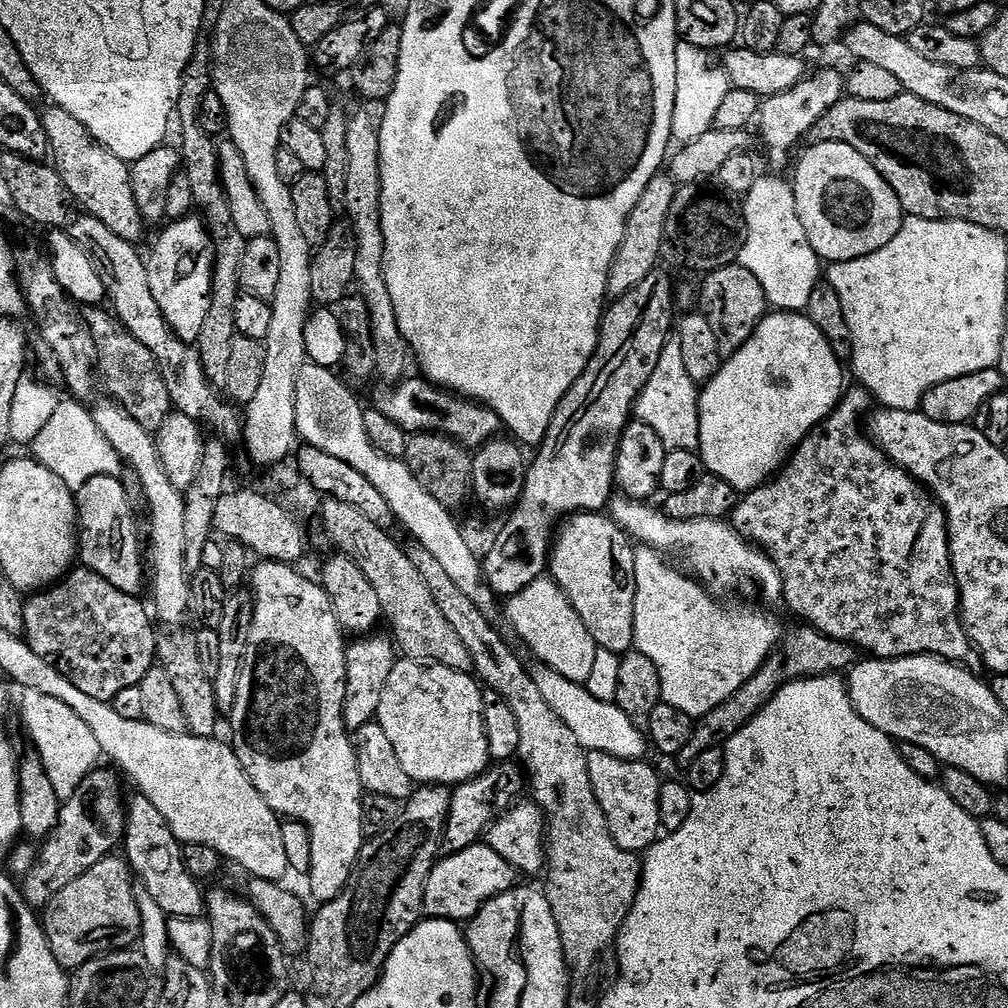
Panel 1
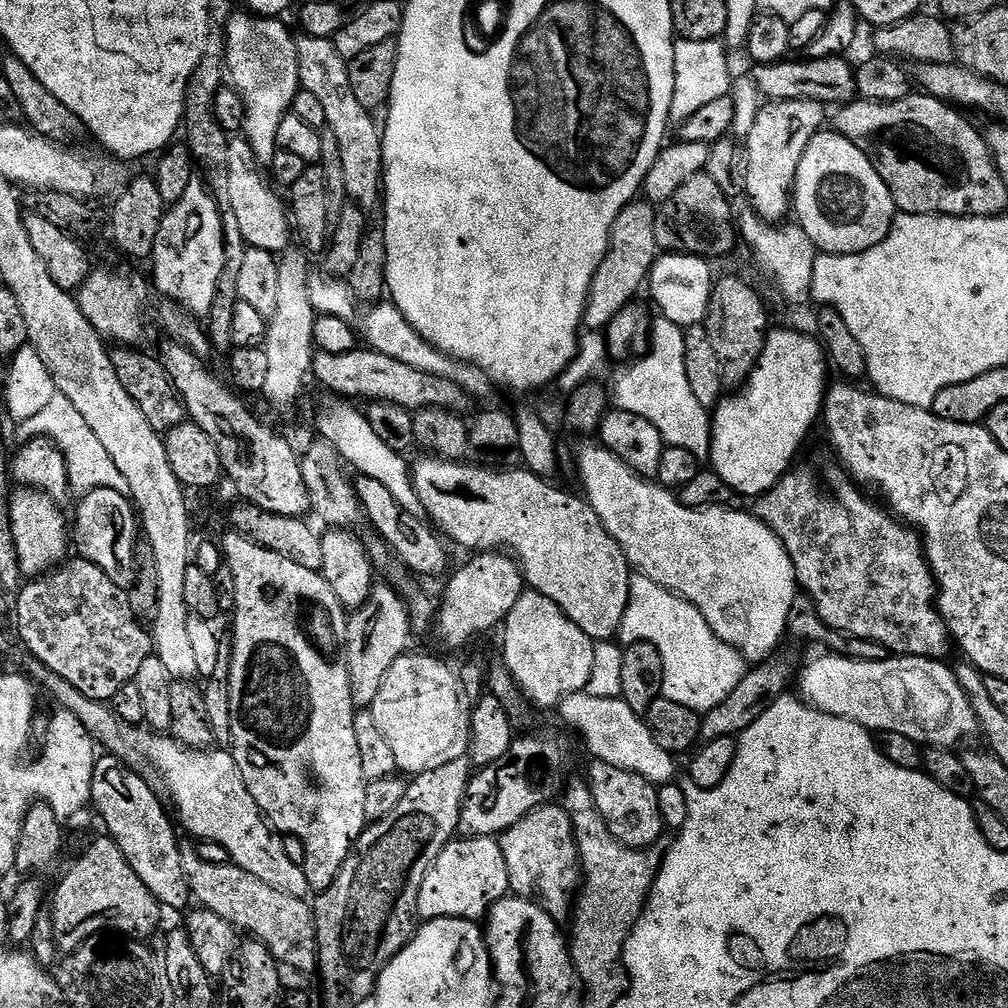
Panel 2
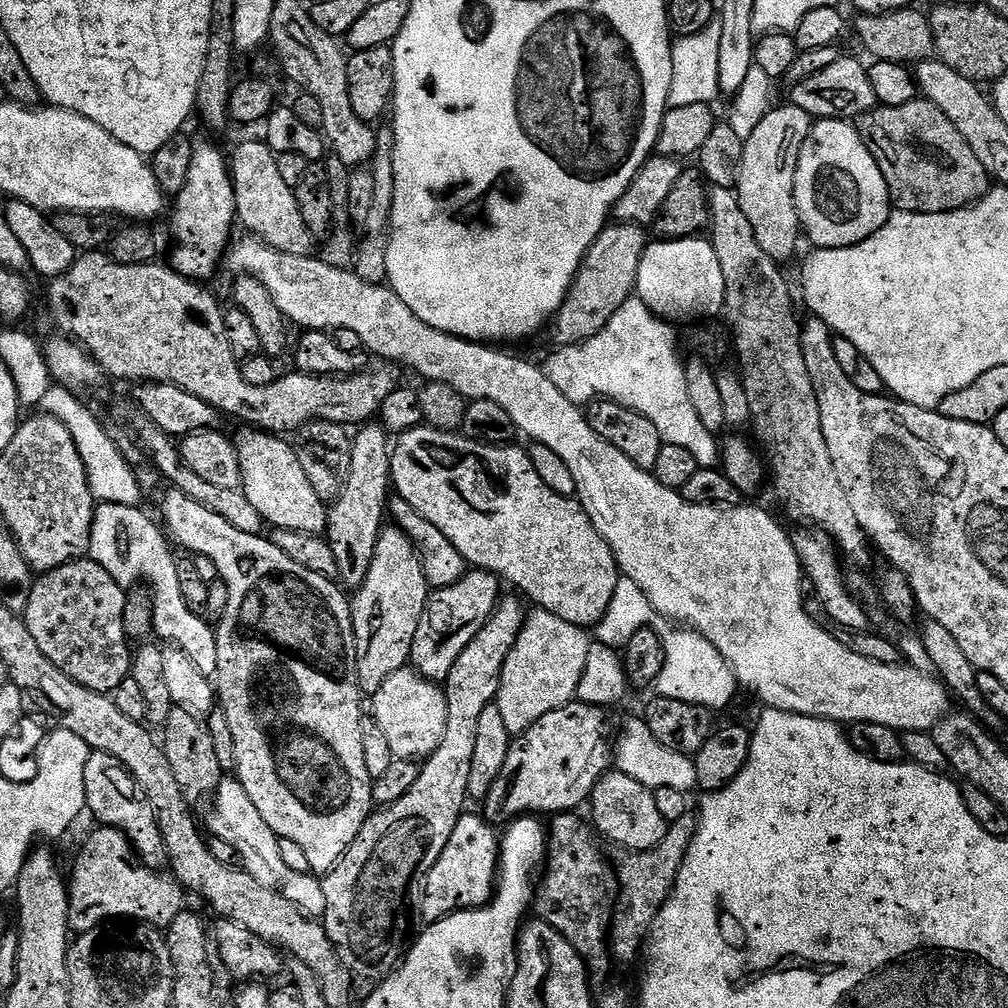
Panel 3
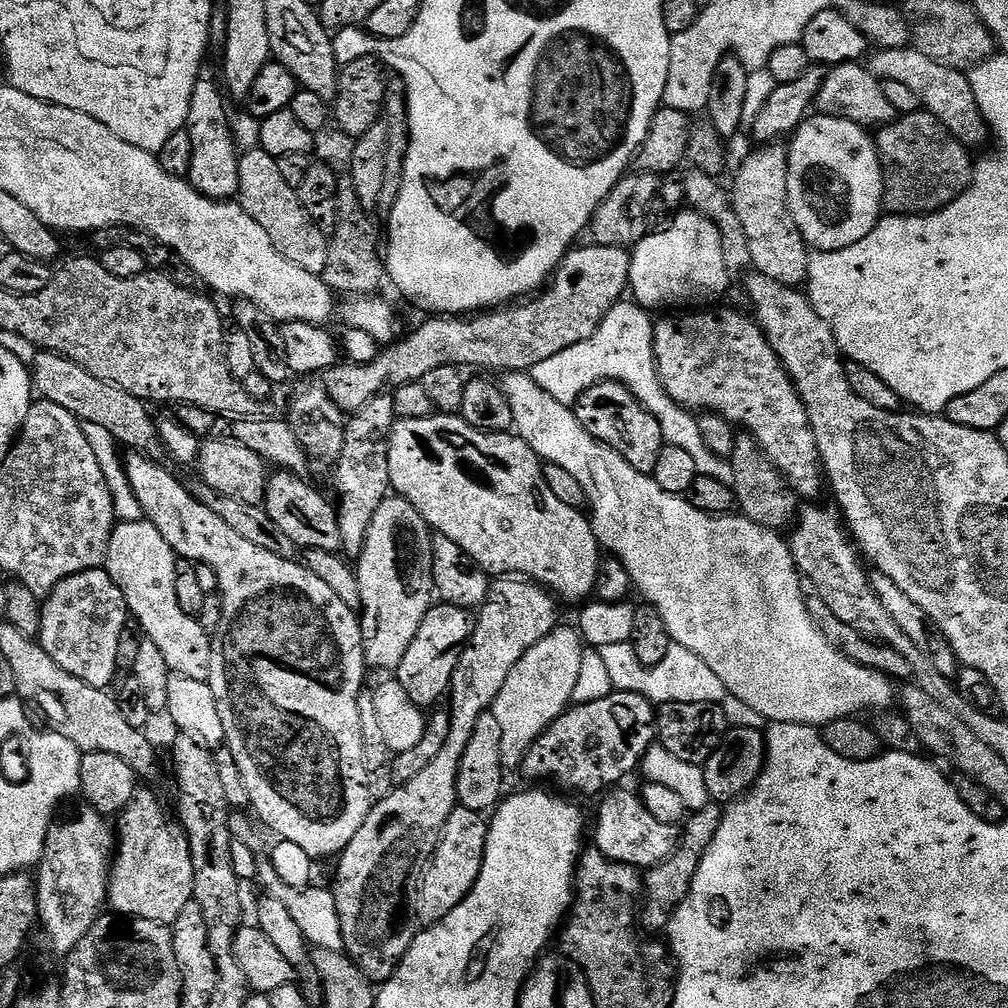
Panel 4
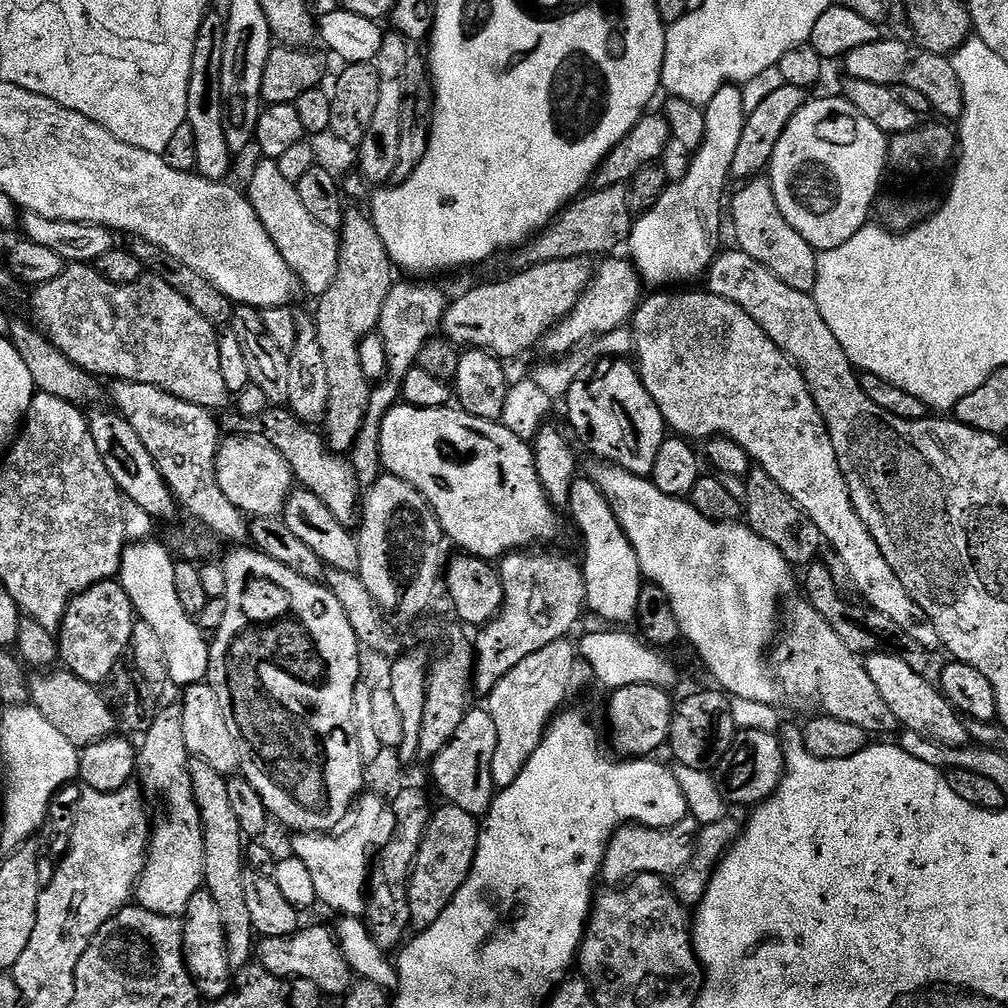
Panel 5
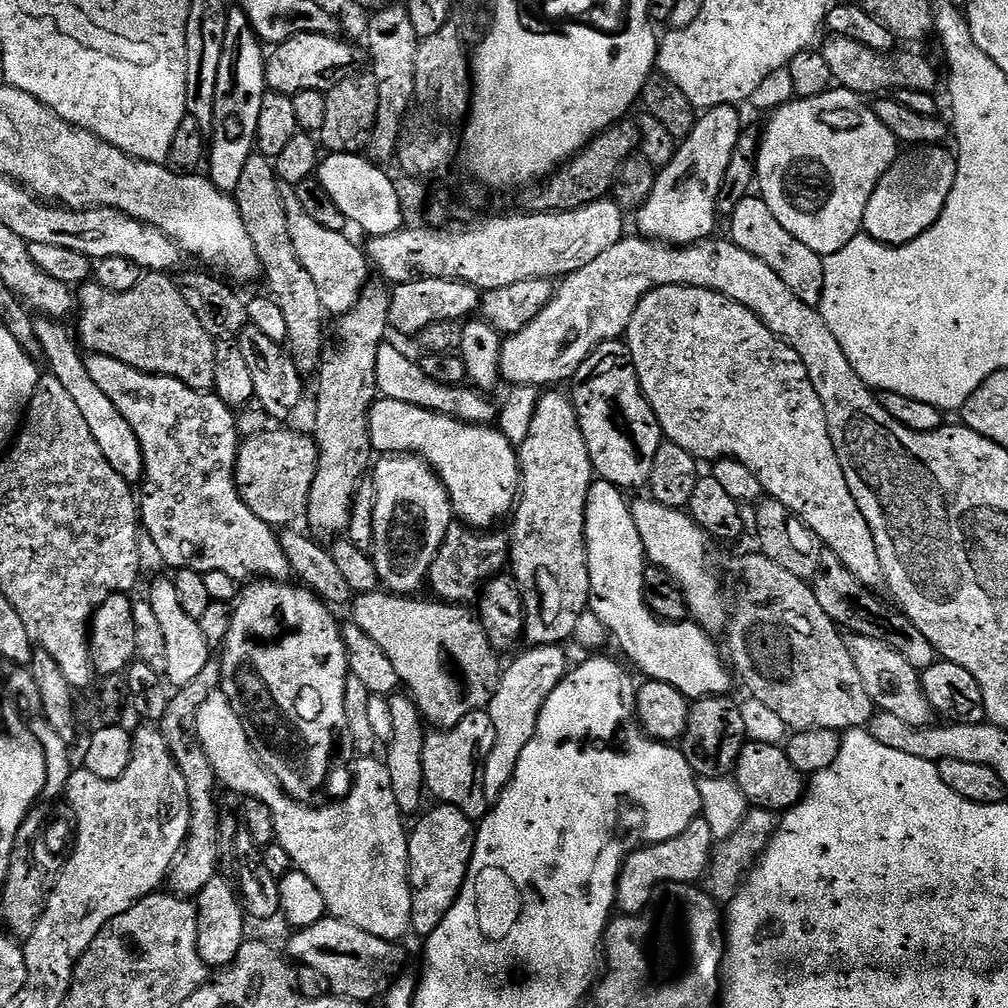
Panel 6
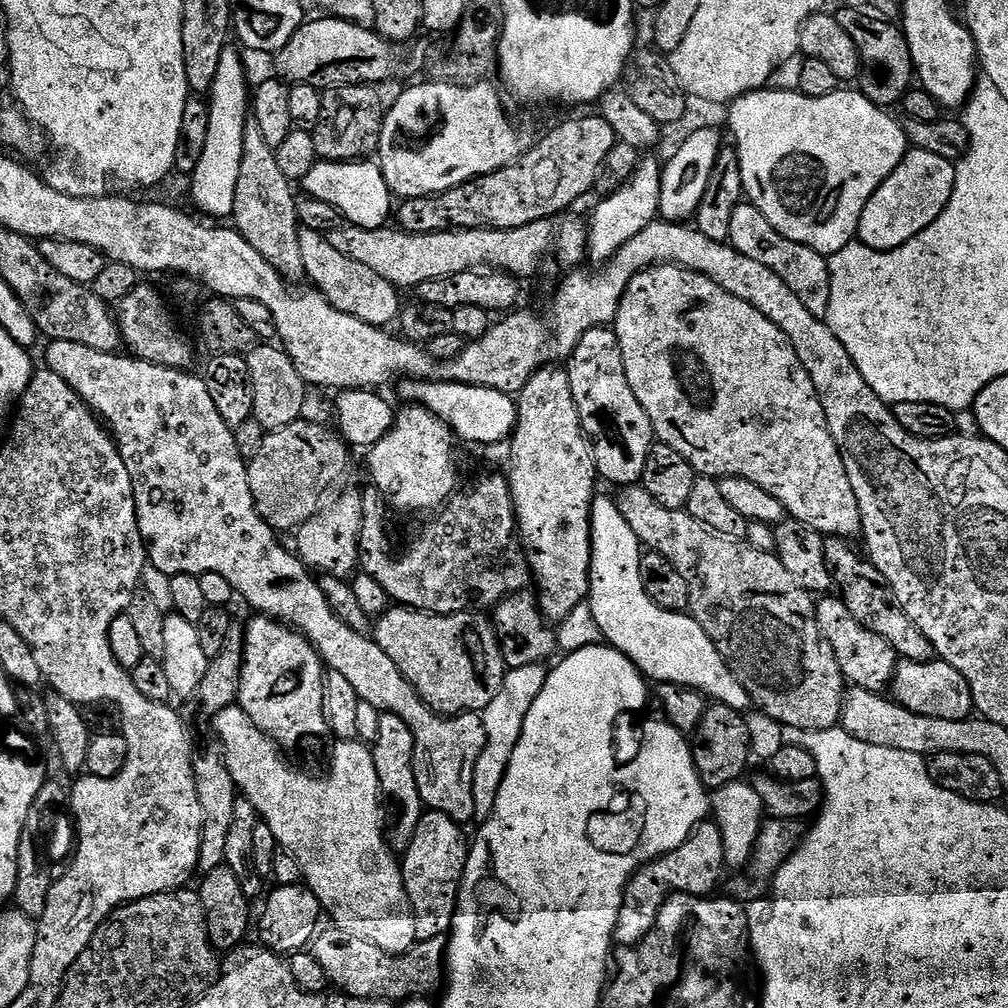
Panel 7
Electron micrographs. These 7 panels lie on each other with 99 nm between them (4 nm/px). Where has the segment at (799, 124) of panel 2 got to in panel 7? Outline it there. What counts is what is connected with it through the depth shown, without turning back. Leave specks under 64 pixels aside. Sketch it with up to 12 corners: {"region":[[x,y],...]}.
{"region":[[750,203],[732,247],[774,270],[810,314],[827,317],[828,260],[790,242]]}

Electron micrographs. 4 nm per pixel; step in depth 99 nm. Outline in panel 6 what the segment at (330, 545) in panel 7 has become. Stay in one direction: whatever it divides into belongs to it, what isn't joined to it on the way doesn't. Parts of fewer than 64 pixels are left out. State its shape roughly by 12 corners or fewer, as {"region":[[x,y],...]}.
{"region":[[365,285],[315,377],[318,455],[306,521],[347,529],[374,460],[374,361],[390,292]]}

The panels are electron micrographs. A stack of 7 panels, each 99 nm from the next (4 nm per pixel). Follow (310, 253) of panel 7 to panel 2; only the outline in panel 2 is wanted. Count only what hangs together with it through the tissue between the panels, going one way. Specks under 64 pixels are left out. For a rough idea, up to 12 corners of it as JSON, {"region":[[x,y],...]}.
{"region":[[230,139],[230,203],[248,247],[283,254],[294,225],[247,140]]}

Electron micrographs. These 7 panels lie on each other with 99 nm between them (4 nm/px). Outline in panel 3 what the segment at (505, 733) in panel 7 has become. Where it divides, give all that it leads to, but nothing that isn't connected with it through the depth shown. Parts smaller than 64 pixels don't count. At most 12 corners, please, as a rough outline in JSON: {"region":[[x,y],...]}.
{"region":[[529,611],[494,701],[523,734],[573,703],[585,629]]}

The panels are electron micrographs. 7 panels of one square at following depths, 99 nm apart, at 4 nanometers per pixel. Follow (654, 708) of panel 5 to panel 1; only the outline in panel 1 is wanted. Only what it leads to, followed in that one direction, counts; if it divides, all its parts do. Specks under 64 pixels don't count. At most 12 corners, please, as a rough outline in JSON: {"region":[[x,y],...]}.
{"region":[[496,762],[451,789],[445,853],[477,843],[521,799],[526,773]]}

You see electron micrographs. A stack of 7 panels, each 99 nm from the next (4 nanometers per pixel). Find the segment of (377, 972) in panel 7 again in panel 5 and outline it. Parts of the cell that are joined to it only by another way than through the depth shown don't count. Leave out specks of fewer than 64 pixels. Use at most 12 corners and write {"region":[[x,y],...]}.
{"region":[[331,927],[265,936],[258,962],[343,997],[354,973]]}

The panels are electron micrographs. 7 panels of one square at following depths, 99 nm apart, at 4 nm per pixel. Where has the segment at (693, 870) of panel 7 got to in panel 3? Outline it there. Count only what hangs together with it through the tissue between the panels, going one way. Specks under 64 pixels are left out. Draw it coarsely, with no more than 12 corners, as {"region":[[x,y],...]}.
{"region":[[619,770],[594,786],[590,820],[628,852],[656,848],[669,821],[655,791]]}

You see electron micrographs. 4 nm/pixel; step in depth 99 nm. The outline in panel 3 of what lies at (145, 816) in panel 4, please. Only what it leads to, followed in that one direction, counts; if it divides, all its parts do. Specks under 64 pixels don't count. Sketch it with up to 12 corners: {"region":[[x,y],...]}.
{"region":[[117,828],[89,834],[67,885],[69,929],[166,930],[185,889],[137,862]]}

